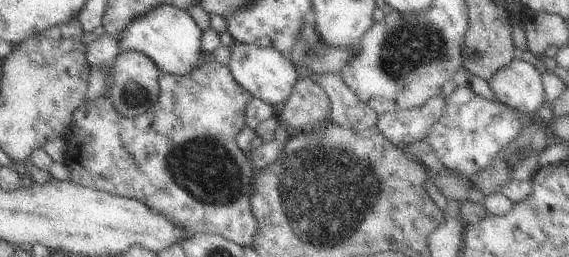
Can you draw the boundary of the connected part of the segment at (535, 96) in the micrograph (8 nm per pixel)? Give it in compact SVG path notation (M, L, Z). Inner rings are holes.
M514 58L493 75L489 86L499 102L535 114L545 103L541 75L533 64Z

